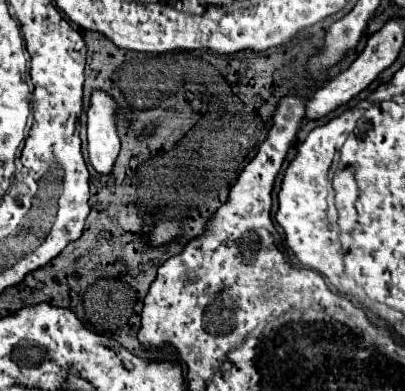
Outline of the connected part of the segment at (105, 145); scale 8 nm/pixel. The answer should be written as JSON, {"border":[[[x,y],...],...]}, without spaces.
{"border":[[[93,91],[87,111],[89,163],[99,175],[109,175],[119,155],[119,135],[115,127],[117,105],[105,91]]]}

